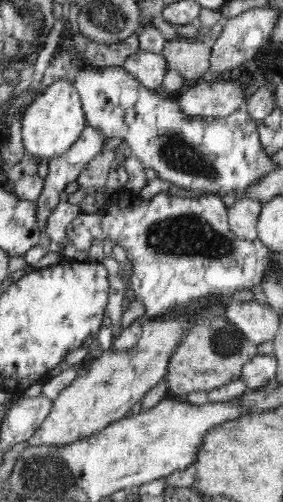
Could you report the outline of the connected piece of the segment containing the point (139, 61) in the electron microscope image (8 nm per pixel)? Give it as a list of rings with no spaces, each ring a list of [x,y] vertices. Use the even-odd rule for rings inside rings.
[[[134,53],[122,66],[144,88],[159,90],[166,75],[166,59],[162,54]]]

